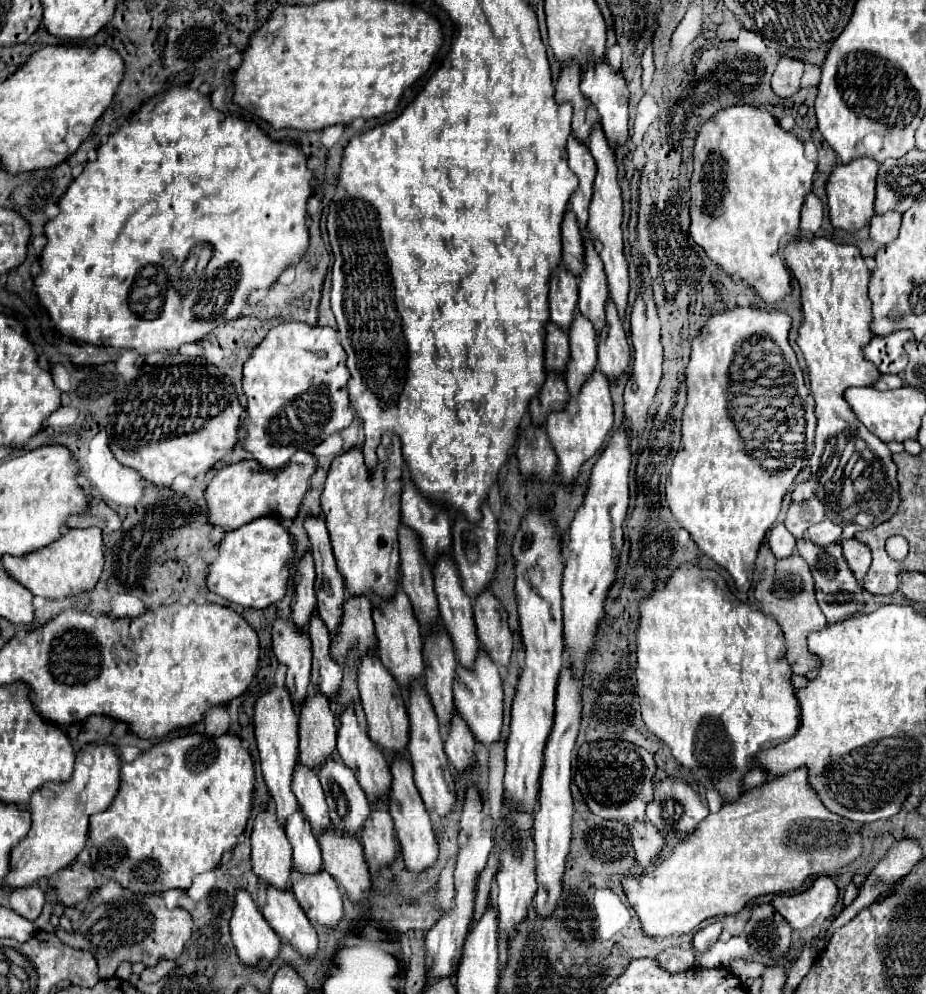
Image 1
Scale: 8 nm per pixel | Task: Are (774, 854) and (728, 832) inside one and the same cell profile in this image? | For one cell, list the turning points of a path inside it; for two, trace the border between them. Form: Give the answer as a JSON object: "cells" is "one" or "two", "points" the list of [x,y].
{"cells":"one","points":[[755,834]]}

